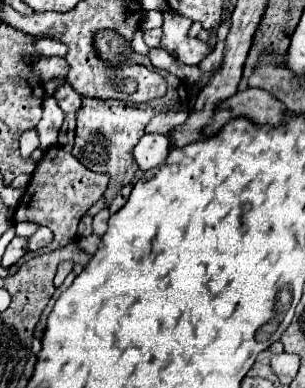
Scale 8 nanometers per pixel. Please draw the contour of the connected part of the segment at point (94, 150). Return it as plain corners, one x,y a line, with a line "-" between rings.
159,71
169,87
165,97
153,99
149,103
133,105
123,101
101,101
101,99
83,99
81,109
77,111
77,131
75,131
75,147
73,155
91,171
109,175
109,185
103,197
87,211
87,215
95,215
101,209
109,207
109,203
115,199
115,195
135,177
137,165
133,159
133,147
137,141
145,135
145,125
151,117
155,117
161,111
187,111
189,109
189,91
187,85
183,85
181,79
169,75
167,71

